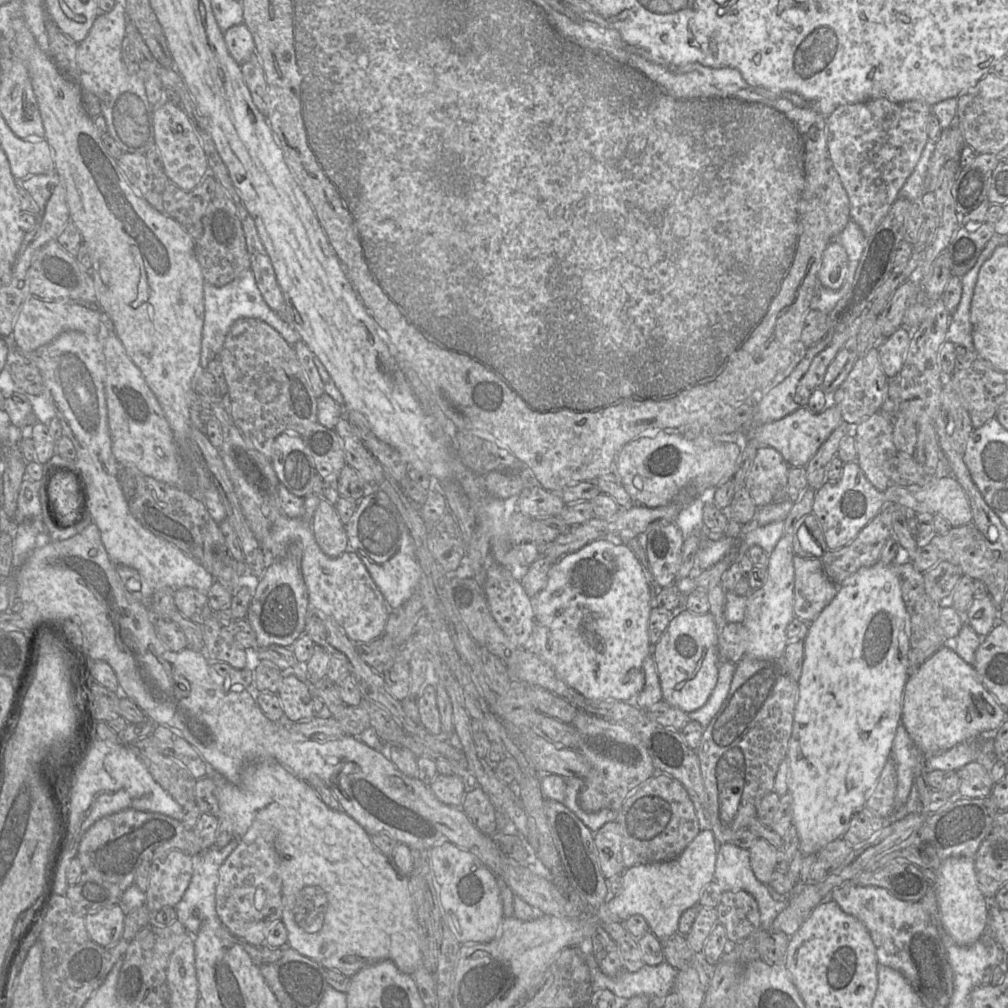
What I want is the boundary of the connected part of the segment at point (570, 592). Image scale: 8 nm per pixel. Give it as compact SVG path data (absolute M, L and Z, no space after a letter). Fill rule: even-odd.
M607 539L593 541L580 550L565 555L556 561L548 573L548 580L543 588L532 598L534 612L534 627L530 638L530 644L522 646L537 655L543 662L549 665L556 675L570 688L582 696L591 700L617 699L628 701L635 699L643 685L643 661L652 654L653 645L650 642L648 622L652 610L651 590L647 584L642 567L634 553L625 544L615 544Z

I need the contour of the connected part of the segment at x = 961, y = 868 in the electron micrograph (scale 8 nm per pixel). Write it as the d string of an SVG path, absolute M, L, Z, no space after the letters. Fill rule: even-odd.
M949 857L936 870L935 895L945 931L961 946L975 943L986 931L988 899L979 889L973 858Z

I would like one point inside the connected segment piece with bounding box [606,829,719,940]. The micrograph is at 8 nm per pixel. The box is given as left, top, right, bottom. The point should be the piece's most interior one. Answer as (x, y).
(661, 891)

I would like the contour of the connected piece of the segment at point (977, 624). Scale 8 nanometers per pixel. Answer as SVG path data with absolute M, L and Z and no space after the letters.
M989 595L974 597L964 621L981 637L987 636L998 622L999 608Z

